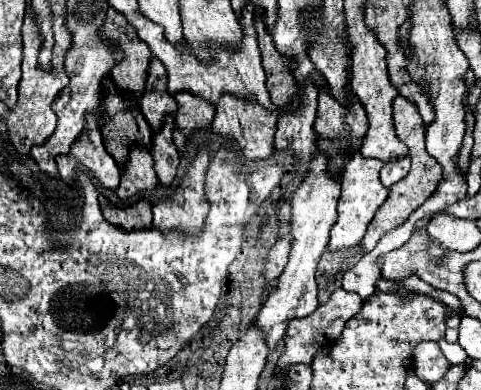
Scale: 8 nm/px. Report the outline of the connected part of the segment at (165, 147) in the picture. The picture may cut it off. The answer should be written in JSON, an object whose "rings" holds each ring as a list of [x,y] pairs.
{"rings":[[[169,116],[163,124],[163,130],[159,134],[153,134],[151,156],[155,160],[155,174],[163,186],[171,186],[179,166],[179,154],[173,144],[173,128],[175,128],[175,122],[173,122],[173,116]]]}

